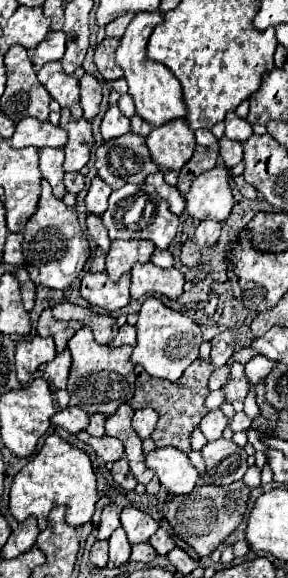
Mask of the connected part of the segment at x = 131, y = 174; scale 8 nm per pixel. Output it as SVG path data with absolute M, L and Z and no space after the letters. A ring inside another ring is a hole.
M130 132L112 142L104 142L96 150L96 170L98 176L116 190L124 184L144 182L158 166L152 162L144 138Z

